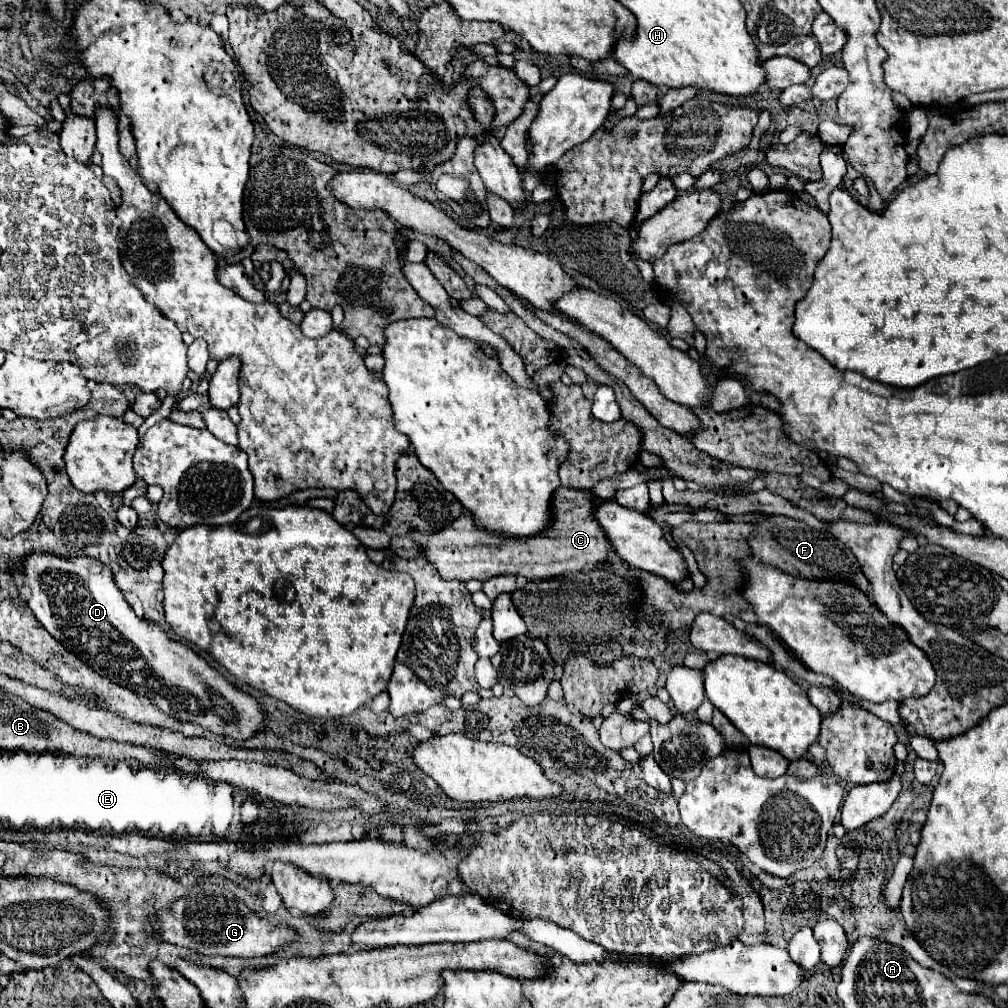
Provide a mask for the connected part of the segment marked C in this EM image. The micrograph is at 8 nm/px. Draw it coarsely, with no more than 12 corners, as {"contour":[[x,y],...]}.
{"contour":[[559,486],[535,538],[479,530],[469,512],[411,536],[443,580],[543,580],[613,550],[589,492]]}

